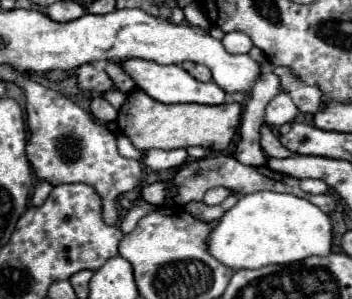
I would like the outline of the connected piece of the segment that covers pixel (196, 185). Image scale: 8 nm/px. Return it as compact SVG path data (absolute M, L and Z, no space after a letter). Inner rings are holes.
M209 156L209 158L203 158L203 160L195 160L195 162L189 162L185 164L183 168L177 170L175 174L175 184L179 186L179 196L175 198L175 204L179 206L185 206L187 202L191 200L197 200L201 202L205 192L211 190L211 188L217 188L217 186L223 186L227 190L231 190L233 194L237 196L243 196L243 194L249 194L249 192L259 192L259 190L271 190L271 192L287 192L287 194L293 194L293 196L299 196L299 198L305 198L309 202L313 202L317 208L321 208L325 214L333 214L335 210L335 202L331 196L327 194L321 194L321 196L313 196L313 194L307 194L299 188L299 180L297 178L291 178L291 176L285 176L285 174L279 174L279 172L273 172L271 168L267 166L245 166L237 160L233 160L231 156Z

